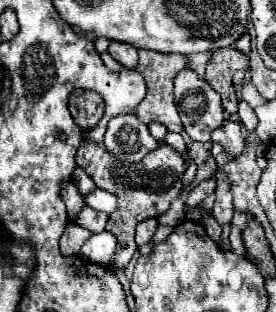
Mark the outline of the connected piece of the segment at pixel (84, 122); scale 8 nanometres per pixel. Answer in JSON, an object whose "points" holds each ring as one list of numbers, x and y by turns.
{"points":[[75,90,69,96,69,110,81,130,89,130,103,116,103,98,91,90]]}

